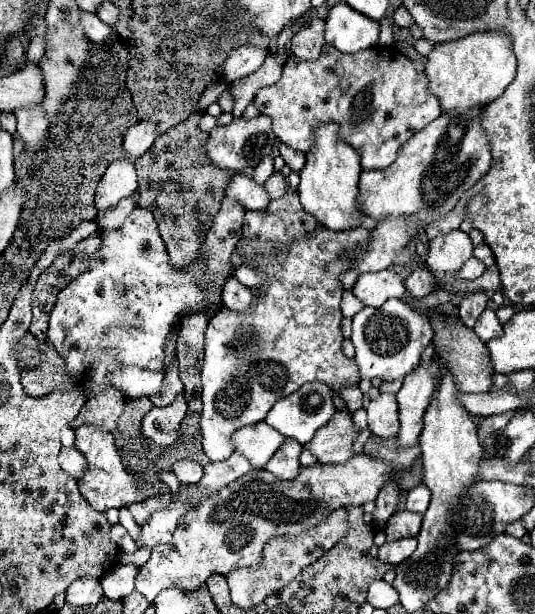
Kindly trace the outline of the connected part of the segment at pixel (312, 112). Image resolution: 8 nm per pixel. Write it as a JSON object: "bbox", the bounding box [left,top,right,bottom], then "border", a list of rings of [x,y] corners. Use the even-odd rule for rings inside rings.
{"bbox":[254,44,442,170],"border":[[[326,44],[318,60],[306,62],[306,60],[298,60],[296,56],[290,56],[282,68],[282,78],[272,86],[260,88],[254,98],[254,104],[258,106],[262,114],[272,118],[274,134],[284,144],[304,154],[312,146],[314,124],[328,122],[328,120],[340,122],[342,140],[352,144],[352,148],[360,152],[364,170],[382,170],[390,166],[396,160],[398,148],[416,130],[422,130],[422,126],[430,124],[442,114],[438,98],[428,92],[428,78],[422,72],[418,72],[416,62],[400,54],[396,46],[390,46],[390,48],[374,46],[374,48],[368,48],[366,52],[356,52],[354,56],[346,56],[338,52],[334,46]]]}

